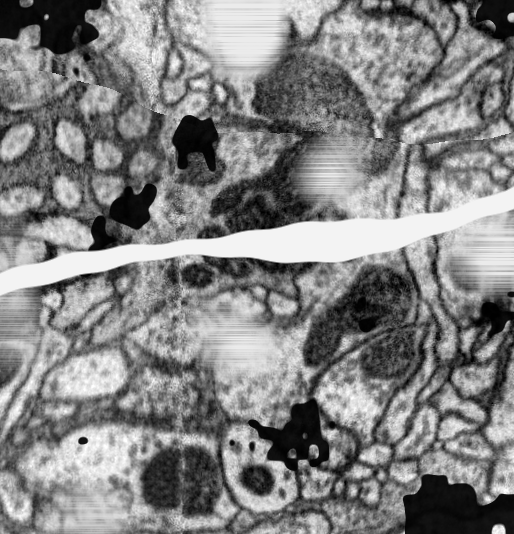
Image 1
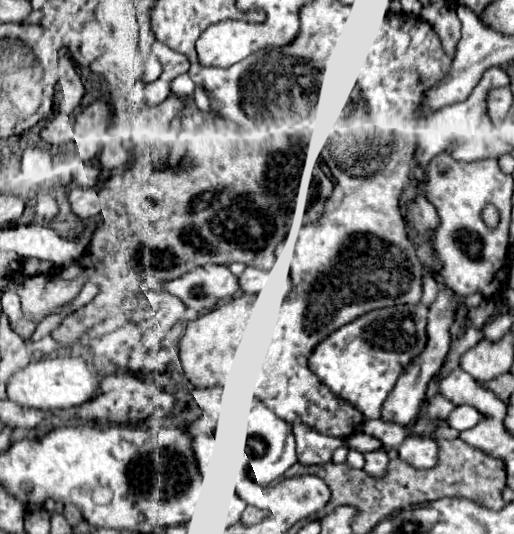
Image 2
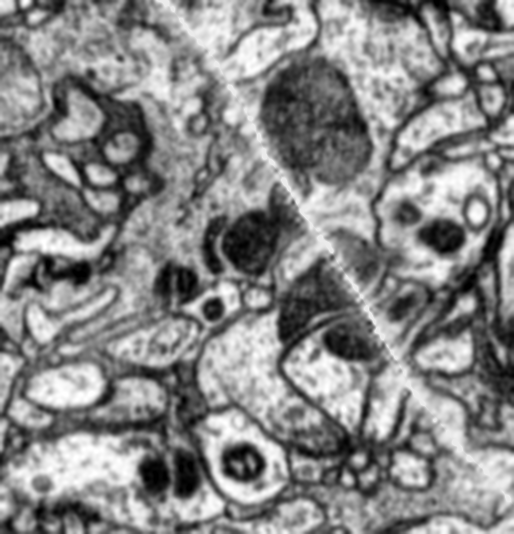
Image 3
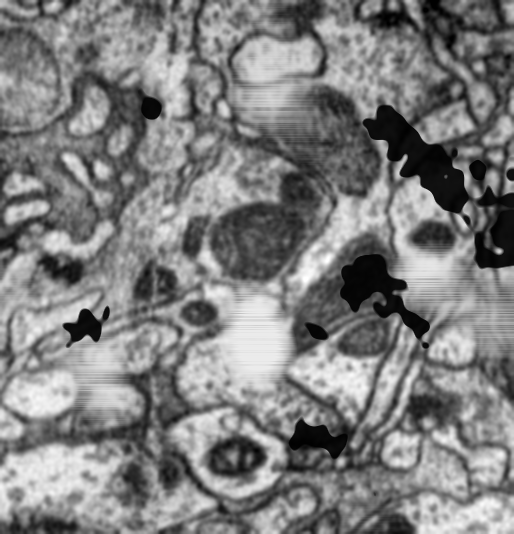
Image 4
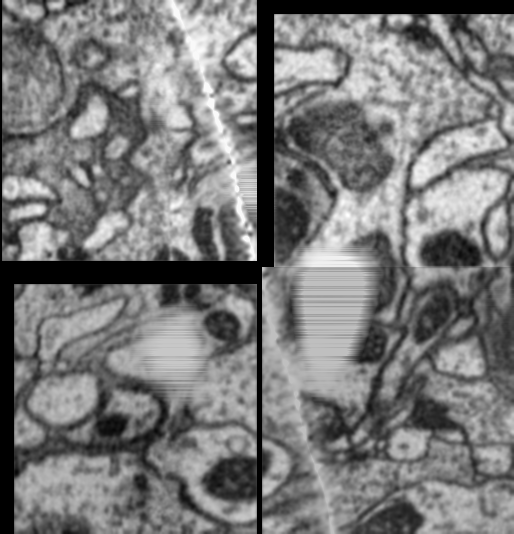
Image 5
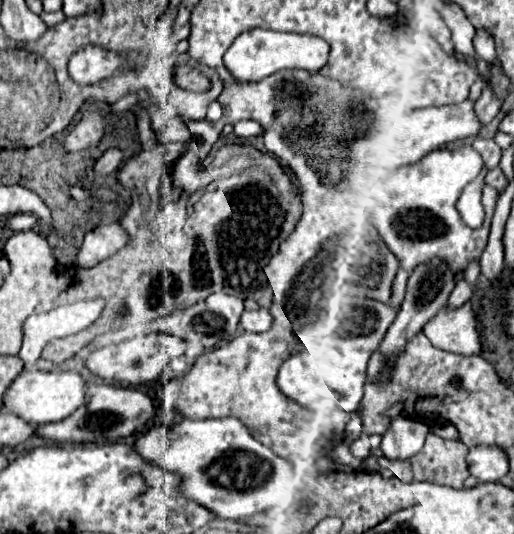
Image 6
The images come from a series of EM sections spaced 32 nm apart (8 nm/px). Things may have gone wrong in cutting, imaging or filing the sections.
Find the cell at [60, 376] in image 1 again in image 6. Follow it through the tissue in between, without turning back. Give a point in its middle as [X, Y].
[45, 398]

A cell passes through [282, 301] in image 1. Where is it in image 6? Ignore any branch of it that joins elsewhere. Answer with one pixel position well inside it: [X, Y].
[259, 321]

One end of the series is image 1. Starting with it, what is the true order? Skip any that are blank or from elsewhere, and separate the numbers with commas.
1, 2, 3, 4, 5, 6

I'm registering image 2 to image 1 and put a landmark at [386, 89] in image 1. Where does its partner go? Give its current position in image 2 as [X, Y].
[396, 93]

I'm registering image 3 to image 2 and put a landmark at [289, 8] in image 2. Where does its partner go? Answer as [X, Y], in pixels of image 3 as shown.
[309, 7]

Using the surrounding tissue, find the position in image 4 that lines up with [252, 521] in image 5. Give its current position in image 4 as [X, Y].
[246, 497]

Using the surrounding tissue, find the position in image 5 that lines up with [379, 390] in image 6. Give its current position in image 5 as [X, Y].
[383, 404]

